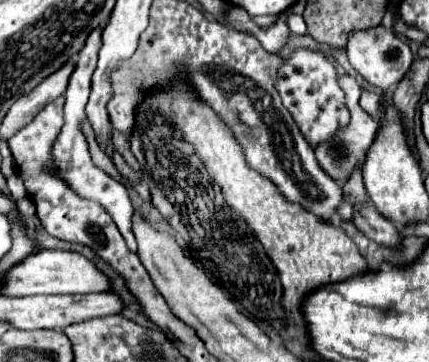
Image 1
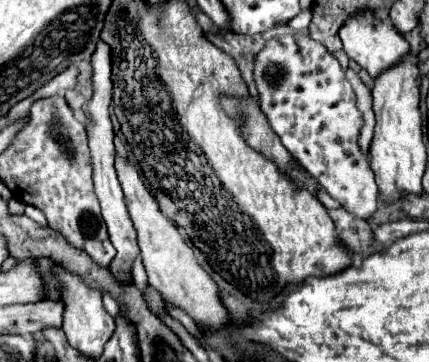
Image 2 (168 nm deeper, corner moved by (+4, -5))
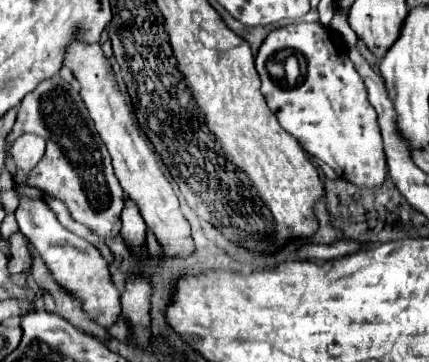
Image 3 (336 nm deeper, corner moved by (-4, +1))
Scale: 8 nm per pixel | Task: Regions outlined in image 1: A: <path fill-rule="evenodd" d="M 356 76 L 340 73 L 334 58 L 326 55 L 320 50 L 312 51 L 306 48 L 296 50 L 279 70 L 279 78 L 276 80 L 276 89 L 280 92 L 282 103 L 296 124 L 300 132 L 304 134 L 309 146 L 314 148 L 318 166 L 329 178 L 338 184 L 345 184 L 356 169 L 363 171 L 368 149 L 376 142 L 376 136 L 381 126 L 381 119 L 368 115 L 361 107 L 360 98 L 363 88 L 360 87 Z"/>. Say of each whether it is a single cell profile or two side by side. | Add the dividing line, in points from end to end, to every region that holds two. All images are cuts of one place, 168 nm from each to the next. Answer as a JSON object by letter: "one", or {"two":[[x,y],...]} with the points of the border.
{"A":{"two":[[340,73],[336,80],[348,111],[347,122],[314,148]]}}

